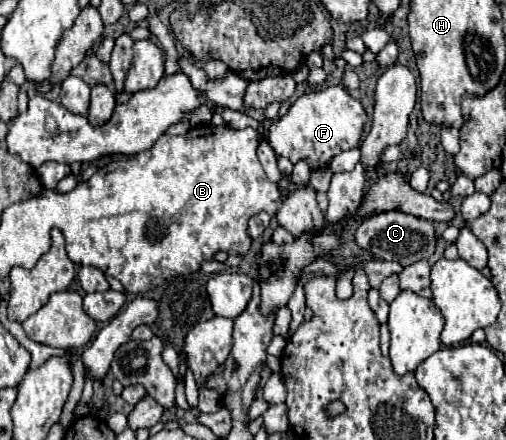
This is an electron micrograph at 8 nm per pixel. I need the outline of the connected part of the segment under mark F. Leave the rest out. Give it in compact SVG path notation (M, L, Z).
M342 85L314 89L298 97L290 105L286 115L270 123L268 143L278 155L288 157L292 163L298 163L302 159L308 163L310 169L316 169L328 165L328 161L340 151L356 149L366 119L368 115L362 103L354 99L346 89L342 89Z

